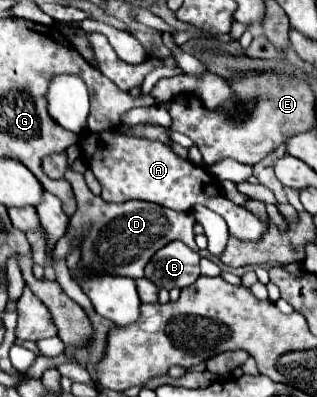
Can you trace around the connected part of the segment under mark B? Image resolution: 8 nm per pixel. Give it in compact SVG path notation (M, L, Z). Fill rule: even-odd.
M174 240L160 248L146 264L146 278L158 288L186 288L200 276L200 256L186 244Z

